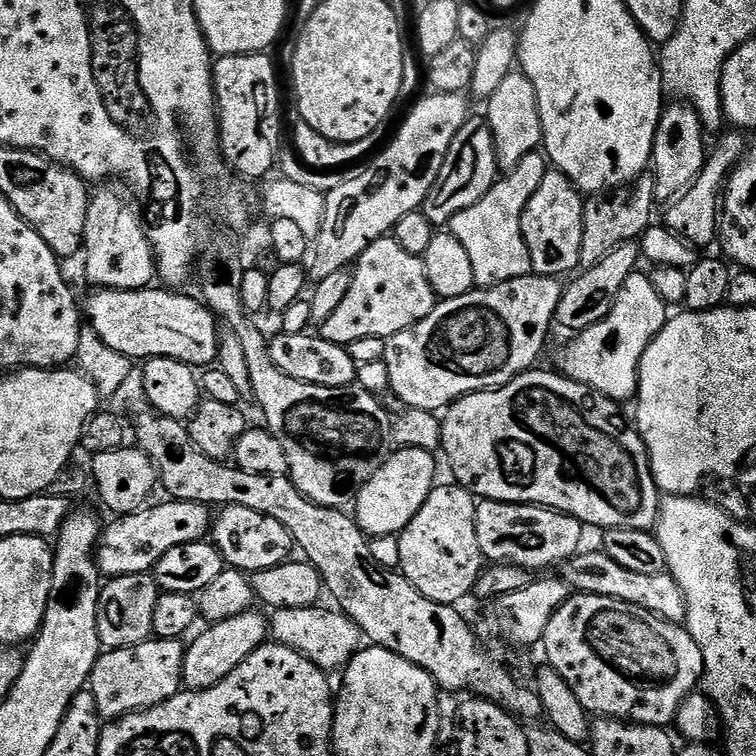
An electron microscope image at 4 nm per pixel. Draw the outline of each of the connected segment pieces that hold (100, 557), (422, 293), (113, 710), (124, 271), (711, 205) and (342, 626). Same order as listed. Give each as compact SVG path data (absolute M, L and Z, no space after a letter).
M171 498L165 501L165 504L149 503L137 512L113 519L113 524L101 531L94 555L96 567L105 577L151 573L162 554L174 550L174 546L193 544L195 540L204 540L209 535L214 519L209 505Z
M391 235L375 240L356 261L351 274L346 299L318 328L319 335L335 344L347 346L358 342L358 338L393 336L422 322L422 318L426 318L426 314L437 306L438 297L430 286L430 278L426 278L423 259L402 250Z
M149 638L129 648L109 648L101 651L98 662L94 662L92 677L87 687L94 694L94 702L98 702L98 710L105 721L119 720L132 712L141 712L144 708L153 708L156 704L166 702L182 691L182 662L185 645L180 640L162 640Z
M116 186L97 187L100 189L97 192L95 189L88 201L82 249L84 276L96 290L147 288L157 279L158 269L156 256L152 252L152 243L148 241L148 230L142 219L141 209L133 203L127 191L119 192L118 189L112 187Z
M728 130L719 137L716 149L707 153L704 169L698 178L685 192L681 192L675 200L667 205L668 213L665 214L663 223L675 236L680 236L697 250L703 250L708 243L715 241L718 236L718 217L722 203L721 189L728 183L728 175L740 163L746 151L746 143L736 130Z
M312 605L310 607L286 607L286 608L278 608L275 609L271 616L269 617L269 633L271 636L271 639L278 644L286 645L288 648L294 649L296 652L300 652L303 656L307 657L308 660L314 661L315 664L327 672L334 672L334 669L337 668L341 669L342 667L345 667L349 660L352 659L352 657L356 654L356 652L359 651L359 648L362 644L362 633L360 628L357 626L356 623L354 623L351 619L349 619L348 616L344 615L344 613L330 608L330 610L324 608L325 606L315 606Z

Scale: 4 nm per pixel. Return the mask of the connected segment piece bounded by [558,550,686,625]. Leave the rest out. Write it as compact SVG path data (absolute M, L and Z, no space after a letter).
M581 550L559 565L558 572L577 593L589 592L595 596L613 596L622 602L642 606L642 610L650 610L655 616L661 616L672 624L685 623L684 591L682 586L678 586L678 582L674 582L672 573L667 570L658 574L638 574L635 570L626 570L626 566L618 566L618 562L614 562L614 558L610 558L603 550L596 552Z

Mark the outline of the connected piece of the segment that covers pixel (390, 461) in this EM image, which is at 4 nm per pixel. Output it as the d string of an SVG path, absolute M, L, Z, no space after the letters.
M402 448L393 453L393 456L391 453L370 480L362 486L354 501L354 519L369 537L394 536L403 532L405 526L414 518L414 514L422 510L437 479L437 457L433 453L413 448Z

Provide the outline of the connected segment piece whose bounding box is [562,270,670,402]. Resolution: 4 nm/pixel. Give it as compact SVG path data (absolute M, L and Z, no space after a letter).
M643 270L632 272L622 290L618 290L618 298L614 298L610 314L606 314L602 322L594 322L594 326L584 328L571 337L572 341L564 352L563 375L595 392L601 392L609 400L631 401L640 387L642 358L652 339L662 331L669 319L669 305L665 304L658 290L654 290L651 275Z

